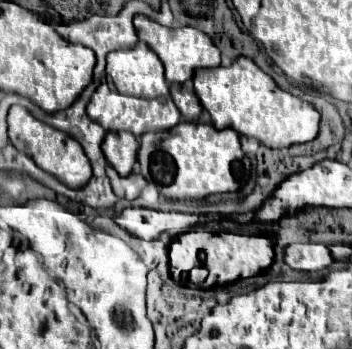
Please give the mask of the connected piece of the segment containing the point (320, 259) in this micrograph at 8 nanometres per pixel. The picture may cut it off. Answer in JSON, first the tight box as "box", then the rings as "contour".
{"box":[285,244,333,270],"contour":[[[291,244],[285,248],[285,262],[293,270],[323,270],[333,264],[333,256],[325,244]]]}

